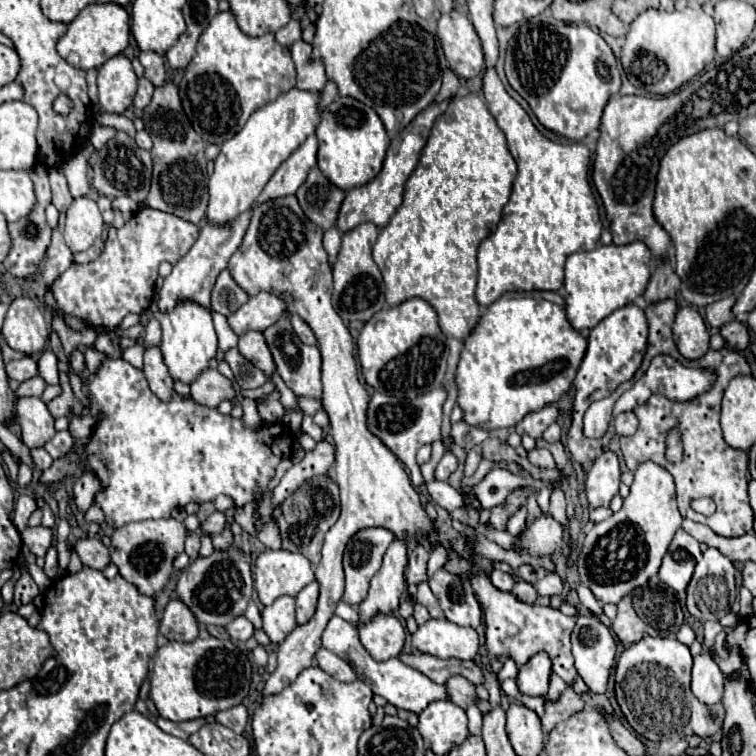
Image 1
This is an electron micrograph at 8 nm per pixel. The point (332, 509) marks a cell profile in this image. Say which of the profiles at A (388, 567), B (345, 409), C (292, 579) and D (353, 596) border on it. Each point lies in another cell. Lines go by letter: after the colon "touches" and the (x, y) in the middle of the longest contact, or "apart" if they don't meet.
A: apart
B: touches (335, 521)
C: touches (301, 554)
D: apart

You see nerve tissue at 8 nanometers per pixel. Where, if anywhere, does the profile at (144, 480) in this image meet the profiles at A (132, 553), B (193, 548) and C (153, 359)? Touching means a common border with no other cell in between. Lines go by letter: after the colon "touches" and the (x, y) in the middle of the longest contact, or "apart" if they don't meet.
A: touches (142, 520)
B: apart
C: touches (151, 389)

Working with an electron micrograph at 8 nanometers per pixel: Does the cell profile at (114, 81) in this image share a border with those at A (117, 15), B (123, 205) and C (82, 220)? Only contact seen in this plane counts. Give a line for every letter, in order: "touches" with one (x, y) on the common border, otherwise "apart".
A: touches (109, 58)
B: apart
C: apart

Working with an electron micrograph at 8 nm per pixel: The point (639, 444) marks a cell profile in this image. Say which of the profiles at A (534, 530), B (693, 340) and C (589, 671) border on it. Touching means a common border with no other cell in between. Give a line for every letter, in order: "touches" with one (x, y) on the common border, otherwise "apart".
A: apart
B: touches (675, 342)
C: apart

